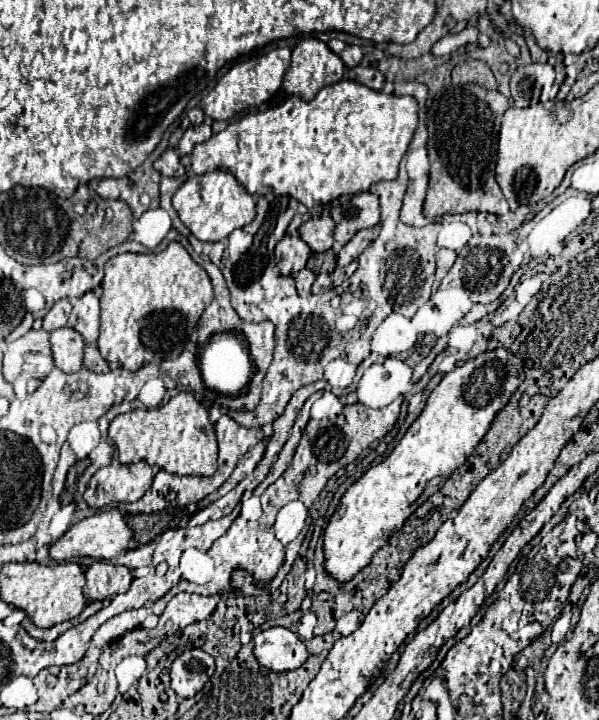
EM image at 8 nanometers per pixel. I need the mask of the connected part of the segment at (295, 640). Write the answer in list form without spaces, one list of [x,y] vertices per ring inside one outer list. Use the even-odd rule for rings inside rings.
[[[283,626],[269,628],[253,638],[253,654],[271,672],[289,672],[307,660],[307,648],[297,634]]]

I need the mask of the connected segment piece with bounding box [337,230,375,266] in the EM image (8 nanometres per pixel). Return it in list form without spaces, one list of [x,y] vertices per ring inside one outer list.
[[[361,230],[355,234],[339,252],[337,252],[337,266],[347,266],[351,260],[355,260],[375,238],[375,230]]]

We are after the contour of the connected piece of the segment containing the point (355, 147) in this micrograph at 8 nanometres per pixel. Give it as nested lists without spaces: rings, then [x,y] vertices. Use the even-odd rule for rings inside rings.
[[[341,80],[321,88],[321,92],[309,104],[299,96],[289,96],[277,108],[247,114],[241,120],[231,122],[223,132],[213,134],[207,142],[195,146],[191,154],[191,170],[195,174],[213,170],[231,172],[249,194],[289,194],[307,208],[329,204],[343,194],[365,192],[373,182],[397,178],[399,162],[405,156],[417,128],[417,112],[419,106],[413,96],[383,94],[359,82]]]

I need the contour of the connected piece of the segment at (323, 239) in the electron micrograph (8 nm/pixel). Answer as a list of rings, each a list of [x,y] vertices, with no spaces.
[[[329,214],[311,218],[303,222],[299,228],[301,238],[309,244],[313,252],[327,252],[333,246],[333,230],[335,230],[335,222]]]

